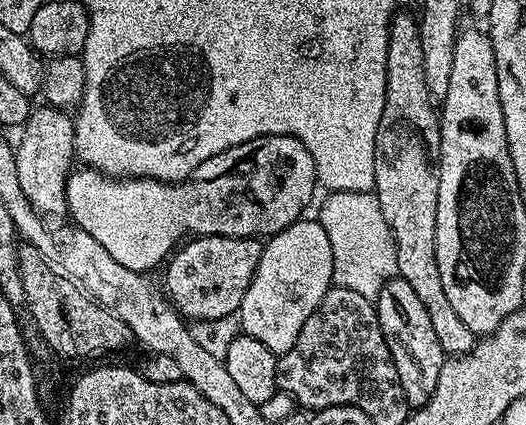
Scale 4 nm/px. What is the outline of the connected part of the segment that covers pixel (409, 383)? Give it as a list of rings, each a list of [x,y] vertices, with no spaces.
[[[396,277],[381,289],[375,312],[379,314],[381,333],[385,337],[385,345],[389,345],[393,365],[397,365],[397,377],[401,377],[401,389],[405,389],[408,408],[425,406],[429,397],[433,397],[433,389],[437,389],[437,377],[441,377],[445,356],[437,342],[433,321],[429,321],[429,313],[425,313],[425,305],[421,305],[421,297],[417,297],[409,281]]]

